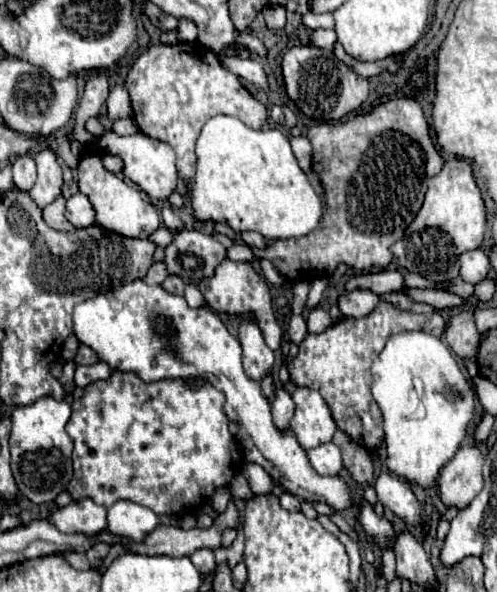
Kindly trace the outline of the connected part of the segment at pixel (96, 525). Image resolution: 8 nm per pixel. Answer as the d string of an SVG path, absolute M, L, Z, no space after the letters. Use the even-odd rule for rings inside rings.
M82 498L68 506L54 508L48 514L48 520L60 532L82 532L92 536L106 528L106 508L94 504L90 498Z

